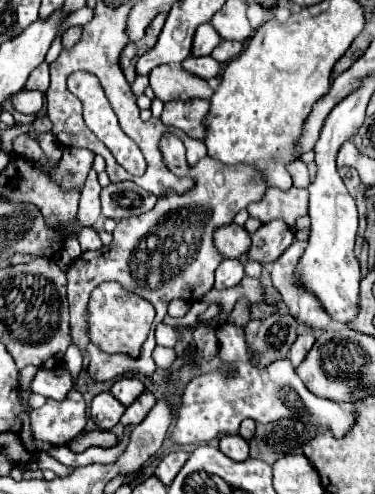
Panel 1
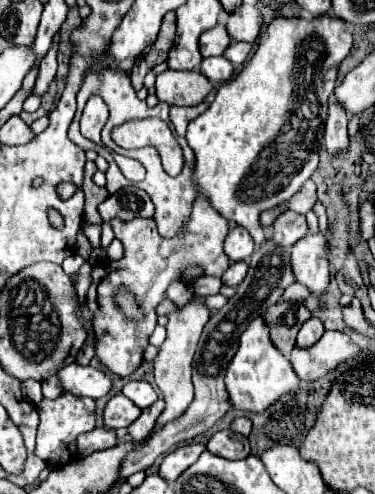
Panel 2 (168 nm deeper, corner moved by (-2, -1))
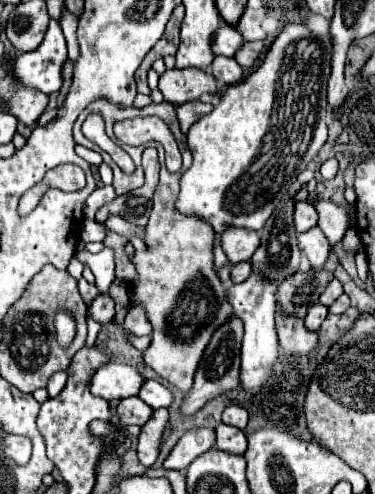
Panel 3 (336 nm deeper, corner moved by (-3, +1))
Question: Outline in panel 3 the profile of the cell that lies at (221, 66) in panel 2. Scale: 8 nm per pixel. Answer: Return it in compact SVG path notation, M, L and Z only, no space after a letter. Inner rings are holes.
M216 56L212 62L212 74L216 80L220 80L224 84L236 84L244 76L244 68L234 58Z

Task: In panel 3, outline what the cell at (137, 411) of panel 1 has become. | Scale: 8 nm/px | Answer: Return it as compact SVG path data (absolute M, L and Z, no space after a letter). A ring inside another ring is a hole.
M166 408L154 410L152 418L142 426L142 432L138 436L138 458L146 468L150 468L160 454L160 444L162 444L166 426L168 426L168 410Z

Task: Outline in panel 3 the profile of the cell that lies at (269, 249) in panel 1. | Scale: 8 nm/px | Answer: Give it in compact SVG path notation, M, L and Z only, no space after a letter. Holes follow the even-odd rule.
M298 202L296 204L296 212L294 212L294 228L296 232L306 232L310 228L314 228L318 222L318 212L314 202Z

